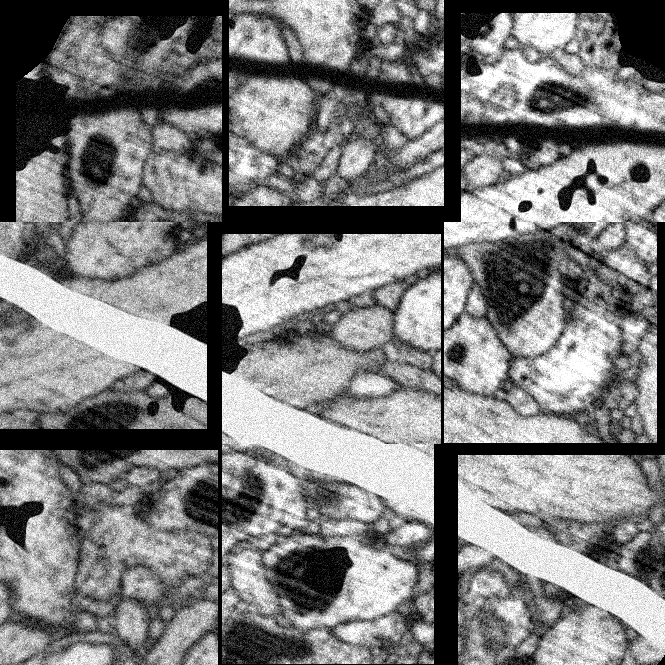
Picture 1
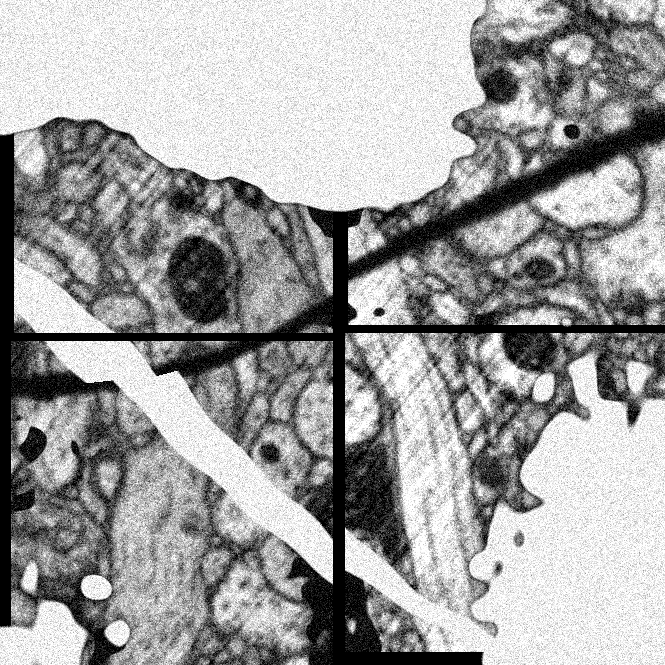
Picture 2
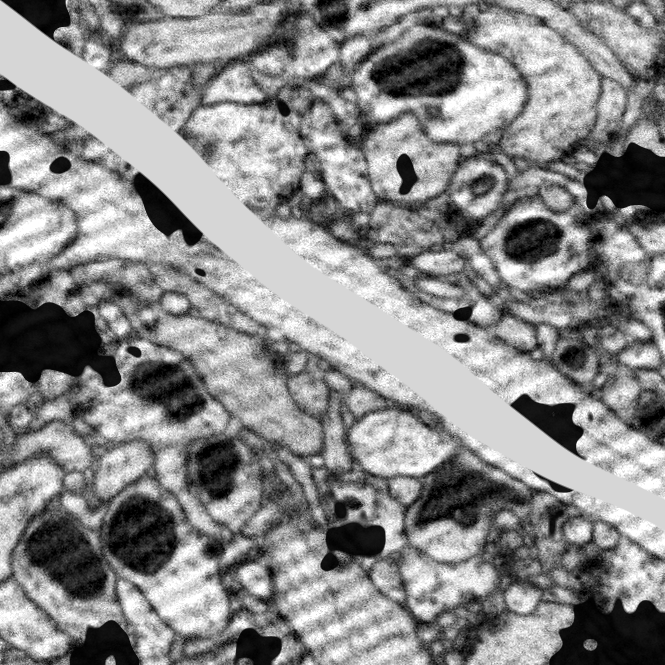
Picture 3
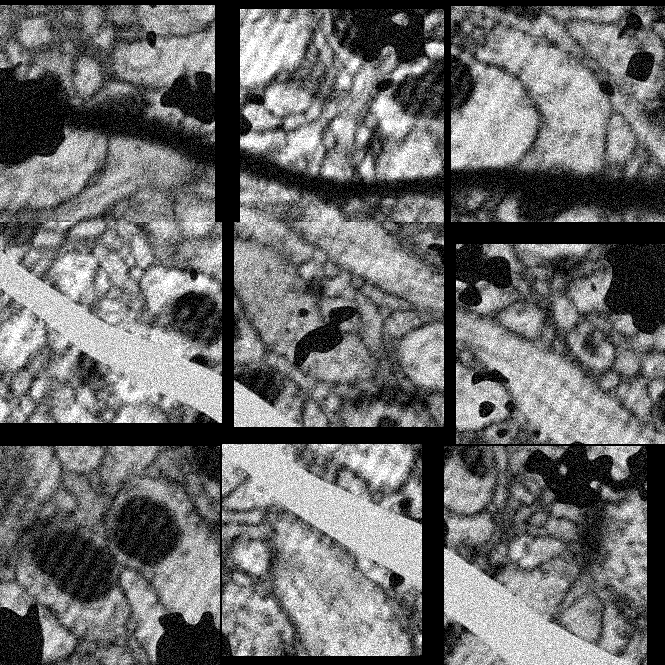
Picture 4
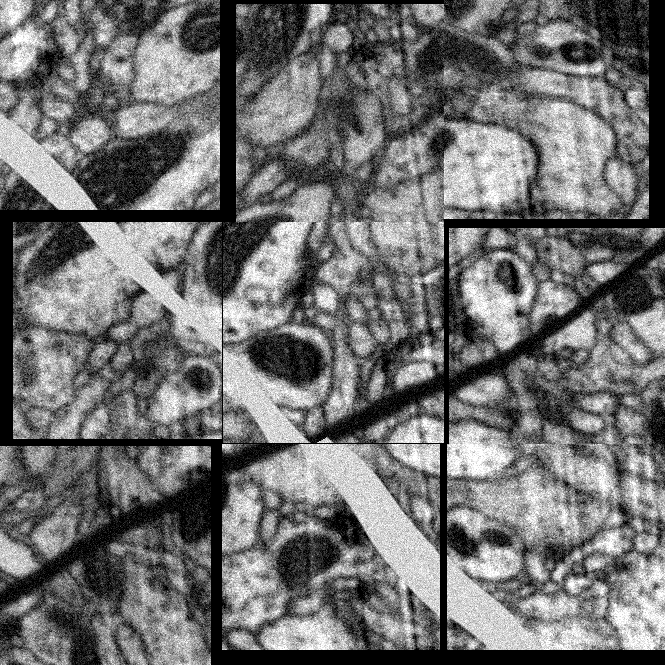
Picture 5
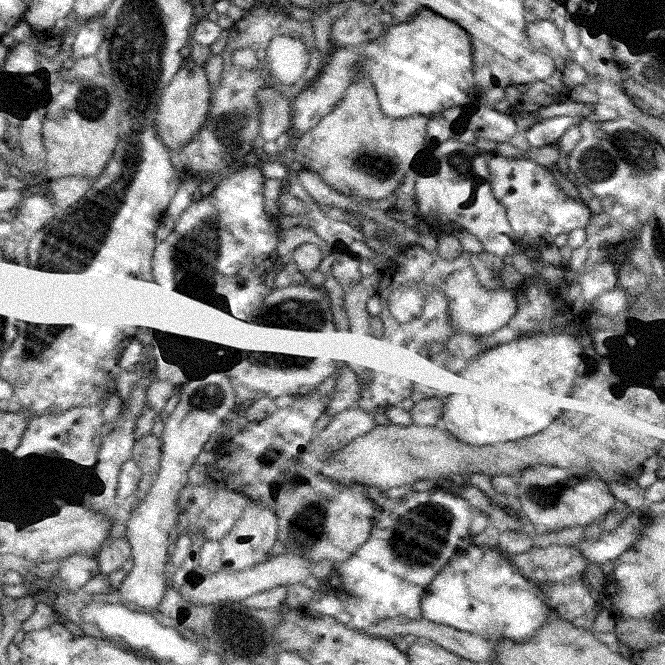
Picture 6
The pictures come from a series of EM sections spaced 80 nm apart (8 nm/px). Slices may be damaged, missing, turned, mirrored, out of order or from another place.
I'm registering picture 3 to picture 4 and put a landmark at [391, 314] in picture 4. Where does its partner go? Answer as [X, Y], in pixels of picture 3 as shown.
[352, 393]

